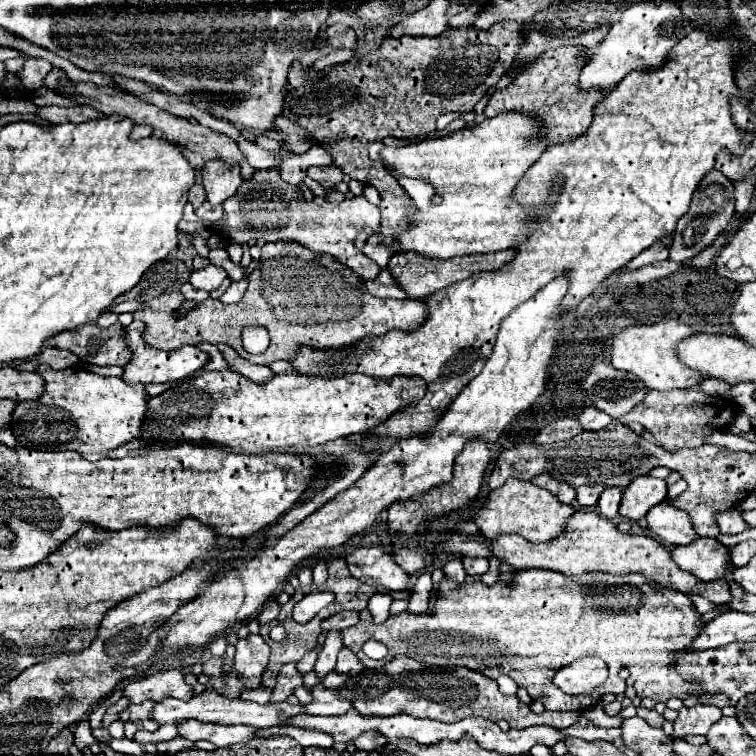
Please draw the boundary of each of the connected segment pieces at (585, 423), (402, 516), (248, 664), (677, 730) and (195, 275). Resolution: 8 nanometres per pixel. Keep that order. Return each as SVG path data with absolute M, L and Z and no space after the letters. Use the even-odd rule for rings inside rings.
M586 407L586 409L580 413L578 421L580 421L580 425L582 425L584 429L588 429L588 431L598 431L598 429L604 429L606 425L610 425L612 417L606 415L606 413L602 413L602 411L598 411L598 409L594 409L594 407Z
M472 439L470 443L466 443L466 447L460 451L455 459L453 468L453 479L450 483L444 483L440 487L432 487L426 493L420 493L418 497L410 497L404 501L394 501L388 509L388 529L390 533L402 533L402 535L414 535L414 533L422 533L426 531L424 521L432 519L432 517L440 517L444 513L450 513L454 509L460 509L464 505L468 505L470 499L474 499L480 493L480 485L482 485L482 477L484 471L490 463L490 449L486 445L486 441L482 439Z
M250 633L244 639L236 641L236 657L234 657L234 669L240 671L244 677L244 685L248 689L260 689L262 687L262 671L266 669L270 655L270 647L262 639L260 633Z
M696 705L696 707L683 706L678 710L678 719L672 722L672 739L682 739L687 734L703 735L708 734L712 723L716 723L722 717L722 711L718 707L710 705Z
M212 263L208 267L204 267L204 269L192 271L192 275L190 275L190 283L196 289L204 289L204 291L218 289L224 279L226 279L224 267L218 267L218 265L212 265Z

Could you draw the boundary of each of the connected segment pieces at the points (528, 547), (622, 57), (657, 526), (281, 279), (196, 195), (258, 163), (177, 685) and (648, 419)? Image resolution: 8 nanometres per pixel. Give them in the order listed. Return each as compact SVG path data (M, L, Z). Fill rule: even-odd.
M576 509L574 515L570 515L566 531L562 531L558 537L554 537L548 543L530 543L518 535L498 535L498 539L490 539L490 549L494 555L498 555L500 561L508 563L516 569L552 569L560 571L564 575L582 575L588 571L606 571L612 575L626 575L626 573L642 573L650 579L654 579L662 587L670 587L682 593L698 593L704 595L712 603L726 603L730 599L730 587L726 581L722 583L702 583L700 579L694 579L694 575L682 571L672 559L670 551L664 543L646 537L646 535L630 535L620 533L616 525L592 511Z
M640 1L628 7L622 19L614 23L608 35L600 41L600 49L586 59L586 65L582 67L582 73L580 73L578 87L582 91L590 91L594 87L612 89L630 71L648 71L654 67L662 67L666 61L666 55L670 53L670 47L674 47L678 39L686 37L690 29L692 29L690 23L686 23L678 7L674 7L674 3L670 1L664 1L658 7L652 1Z
M658 503L646 513L648 531L660 537L668 545L686 545L694 541L694 529L690 529L690 517L668 503Z
M274 241L266 243L262 247L262 257L260 259L270 259L264 267L260 267L260 273L250 275L248 289L242 297L242 301L234 305L224 305L222 301L206 299L204 303L198 303L194 309L190 309L184 315L178 315L184 295L180 291L160 295L160 305L158 301L154 303L142 303L140 311L134 311L134 319L140 319L146 323L144 329L144 343L150 347L156 347L160 351L174 351L182 345L198 345L202 341L206 343L226 343L230 345L240 357L268 365L278 359L294 359L294 349L298 343L306 343L312 347L342 347L344 343L354 343L354 339L362 339L362 335L384 335L390 329L400 329L400 331L412 331L422 323L422 301L416 299L378 299L370 295L364 289L364 279L358 277L354 271L350 271L346 265L326 257L326 255L314 255L312 251L306 251L304 247L298 247L298 243L286 243L286 241ZM246 327L264 327L270 335L270 347L262 355L250 355L244 345L242 345L242 331Z
M194 185L194 187L190 189L188 201L192 203L192 207L200 207L200 205L206 201L206 193L204 193L204 187L202 187L202 185Z
M240 139L240 141L236 141L238 145L240 145L240 149L242 149L242 153L244 153L244 163L246 163L246 171L242 171L242 175L244 177L248 177L252 171L256 171L256 169L270 169L270 167L274 167L276 163L280 163L282 161L282 157L280 157L280 153L274 153L274 151L264 151L264 149L260 149L258 145L254 145L252 141L246 141L246 139Z
M178 669L152 673L146 677L146 685L148 685L148 699L154 701L162 701L168 697L186 701L194 695L194 687L184 683L184 675Z
M672 389L672 391L648 391L642 403L632 407L626 415L618 417L620 423L640 423L644 429L648 429L660 447L666 451L676 451L684 447L700 447L702 439L710 435L714 429L724 431L732 417L736 415L734 405L722 397L710 397L704 395L700 389Z

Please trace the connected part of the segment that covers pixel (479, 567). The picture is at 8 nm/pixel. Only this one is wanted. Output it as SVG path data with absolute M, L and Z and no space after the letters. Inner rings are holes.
M464 557L464 569L468 575L472 577L480 577L488 571L488 561L486 559L472 559L472 557Z

